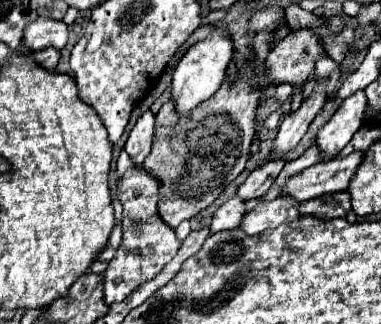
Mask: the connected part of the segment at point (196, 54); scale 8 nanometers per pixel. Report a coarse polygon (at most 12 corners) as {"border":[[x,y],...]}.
{"border":[[219,28],[179,60],[171,100],[187,116],[225,80],[231,36]]}

